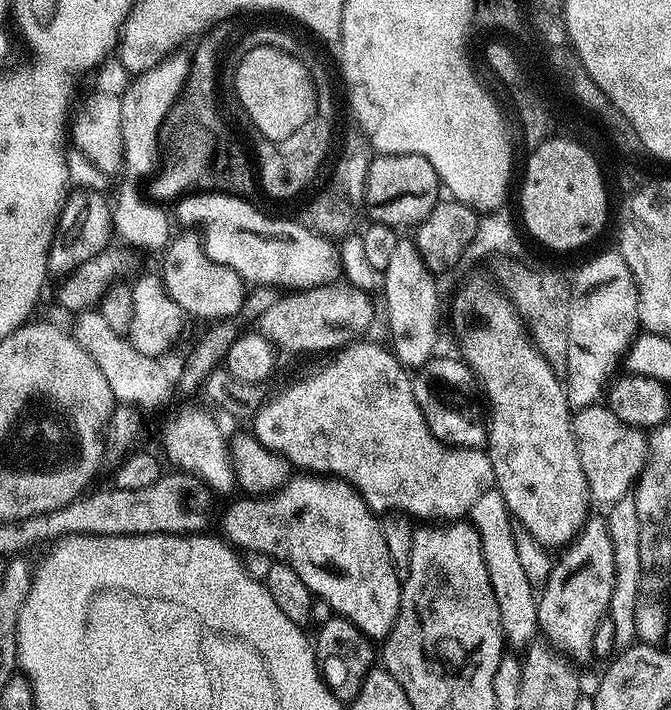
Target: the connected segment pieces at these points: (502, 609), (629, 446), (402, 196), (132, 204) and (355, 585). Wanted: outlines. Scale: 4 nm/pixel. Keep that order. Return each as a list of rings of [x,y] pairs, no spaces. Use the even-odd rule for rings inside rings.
[[[495,490],[482,494],[478,502],[468,511],[467,519],[478,530],[482,538],[482,558],[486,558],[486,574],[490,574],[490,586],[494,586],[494,599],[498,602],[498,618],[502,622],[502,634],[509,645],[527,646],[537,639],[540,632],[538,622],[538,592],[526,578],[514,546],[514,517],[506,506],[506,498]]]
[[[600,402],[579,409],[572,417],[572,429],[576,431],[578,458],[586,474],[589,497],[603,506],[625,499],[648,465],[649,437],[641,429],[622,422],[618,414]]]
[[[376,154],[366,176],[363,207],[368,220],[397,230],[411,229],[426,220],[442,200],[442,185],[434,166],[418,154]]]
[[[173,50],[163,56],[150,70],[139,73],[136,80],[120,96],[122,108],[122,176],[125,180],[116,188],[116,197],[111,197],[112,226],[115,237],[144,252],[161,253],[172,237],[170,216],[159,208],[155,199],[149,198],[140,189],[136,180],[147,181],[157,175],[156,167],[162,164],[160,127],[168,111],[176,104],[178,94],[188,77],[192,65],[187,51]],[[148,199],[148,200],[147,200]],[[156,203],[156,204],[155,204]],[[169,220],[169,222],[168,222]]]
[[[300,474],[271,498],[240,498],[224,512],[224,532],[227,543],[248,552],[261,552],[272,556],[273,561],[289,564],[306,582],[317,600],[330,602],[333,613],[358,626],[373,642],[387,638],[396,626],[400,609],[402,578],[390,562],[390,550],[386,547],[384,525],[372,507],[344,480],[323,478],[316,474]]]

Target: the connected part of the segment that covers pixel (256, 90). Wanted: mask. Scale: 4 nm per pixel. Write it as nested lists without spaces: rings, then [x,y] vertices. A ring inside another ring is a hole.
[[[276,48],[252,49],[246,54],[236,67],[236,81],[234,89],[248,120],[260,131],[259,135],[265,140],[285,140],[290,138],[302,126],[317,115],[316,111],[316,87],[312,84],[312,73],[309,65],[302,62],[299,55],[292,56]]]

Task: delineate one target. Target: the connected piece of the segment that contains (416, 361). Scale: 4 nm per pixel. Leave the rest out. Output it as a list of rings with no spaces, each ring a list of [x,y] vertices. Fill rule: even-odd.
[[[401,238],[398,242],[394,255],[390,257],[390,266],[386,266],[383,275],[382,297],[384,296],[384,304],[388,307],[388,336],[392,339],[390,350],[396,355],[397,362],[405,368],[419,370],[437,351],[436,335],[440,332],[440,292],[436,289],[437,277],[426,266],[415,243],[408,238]]]

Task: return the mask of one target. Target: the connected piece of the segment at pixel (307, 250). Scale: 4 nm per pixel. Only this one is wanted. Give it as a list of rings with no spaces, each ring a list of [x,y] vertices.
[[[200,190],[197,196],[184,196],[176,204],[176,216],[174,212],[174,220],[177,224],[180,223],[184,230],[196,230],[192,228],[201,228],[204,231],[204,236],[202,235],[202,243],[204,246],[204,253],[208,255],[210,259],[214,262],[218,262],[222,266],[230,266],[230,270],[234,270],[240,275],[243,280],[245,280],[249,285],[272,285],[279,290],[299,290],[302,288],[317,288],[323,284],[333,283],[341,275],[341,262],[340,262],[340,249],[331,239],[320,236],[318,233],[312,232],[307,229],[306,226],[297,222],[295,219],[292,220],[271,220],[264,212],[259,212],[251,203],[251,199],[245,198],[243,196],[230,196],[227,191],[224,190]]]

